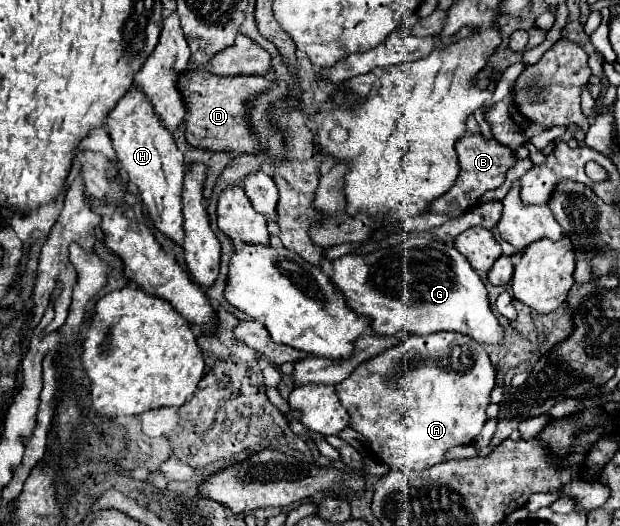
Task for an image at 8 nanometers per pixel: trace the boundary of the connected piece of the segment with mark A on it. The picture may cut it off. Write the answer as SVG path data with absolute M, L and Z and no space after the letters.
M442 331L442 333L432 333L432 335L410 335L404 343L400 343L396 347L390 347L384 353L380 353L380 355L368 359L366 363L358 365L348 379L344 379L342 383L336 385L336 395L338 395L340 403L350 413L352 429L362 433L370 441L370 447L380 461L384 461L390 469L396 469L396 471L424 471L424 469L430 469L436 463L442 463L446 459L448 449L458 447L458 445L470 445L476 439L476 435L482 431L482 427L486 423L486 407L490 405L490 393L492 393L494 385L496 385L496 371L492 367L492 361L488 357L486 349L468 335Z

